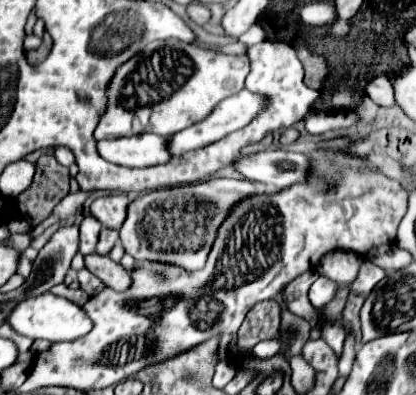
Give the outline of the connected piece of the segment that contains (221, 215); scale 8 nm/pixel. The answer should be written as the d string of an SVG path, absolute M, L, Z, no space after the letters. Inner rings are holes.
M211 179L179 189L151 191L129 205L127 219L119 231L123 249L137 261L171 263L187 271L203 269L227 213L231 213L237 203L255 195L261 195L255 183L237 179ZM181 213L187 213L187 219Z

